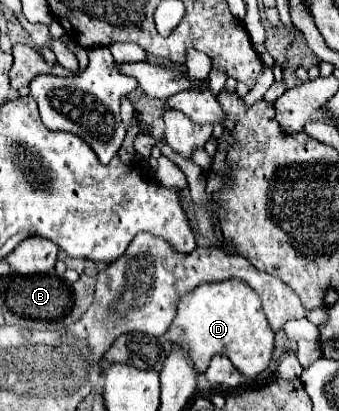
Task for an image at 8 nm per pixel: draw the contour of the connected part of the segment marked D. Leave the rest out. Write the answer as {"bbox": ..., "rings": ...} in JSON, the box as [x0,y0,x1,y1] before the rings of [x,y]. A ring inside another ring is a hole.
{"bbox":[164,279,274,379],"rings":[[[240,279],[204,283],[188,291],[178,301],[176,317],[164,333],[164,339],[182,347],[198,373],[208,369],[214,355],[226,355],[246,379],[262,373],[270,365],[274,351],[274,331],[266,321],[262,303],[254,289]]]}

